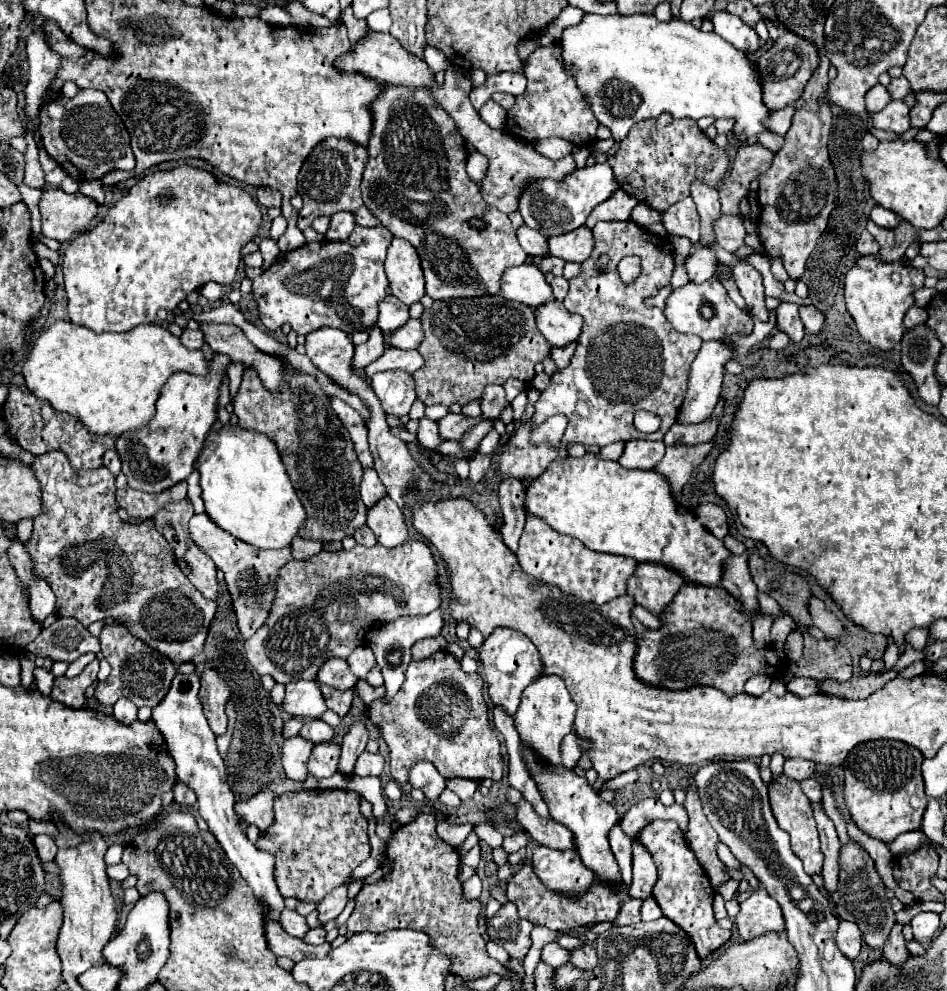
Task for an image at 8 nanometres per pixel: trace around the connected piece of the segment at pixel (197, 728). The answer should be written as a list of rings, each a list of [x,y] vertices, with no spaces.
[[[196,672],[192,674],[176,674],[172,680],[172,688],[168,696],[152,708],[154,722],[158,730],[162,732],[168,752],[176,762],[176,776],[184,784],[192,786],[196,796],[198,796],[198,808],[200,816],[208,822],[210,832],[216,836],[218,844],[226,852],[228,860],[238,868],[240,876],[248,882],[248,886],[254,890],[254,896],[258,900],[264,900],[272,912],[282,912],[284,910],[284,898],[280,896],[276,882],[272,880],[272,854],[260,852],[246,836],[240,826],[240,818],[234,812],[234,794],[230,792],[228,780],[226,780],[226,768],[224,760],[218,754],[216,748],[216,736],[208,728],[206,716],[200,708],[198,700],[198,690],[200,690],[200,678]]]

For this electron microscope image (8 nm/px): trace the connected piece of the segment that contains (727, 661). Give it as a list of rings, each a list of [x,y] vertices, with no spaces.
[[[684,584],[658,618],[662,622],[658,630],[646,628],[644,634],[636,636],[638,650],[632,670],[646,686],[662,690],[712,686],[726,696],[736,696],[744,692],[746,680],[756,674],[766,674],[770,678],[782,674],[782,658],[772,648],[758,650],[754,646],[750,616],[722,586]]]

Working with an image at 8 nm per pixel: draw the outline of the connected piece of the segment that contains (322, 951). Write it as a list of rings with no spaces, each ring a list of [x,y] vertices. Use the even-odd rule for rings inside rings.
[[[260,902],[262,910],[264,910],[264,936],[268,942],[268,948],[272,952],[276,952],[276,956],[288,956],[294,962],[304,960],[304,958],[324,958],[330,950],[330,944],[322,944],[322,946],[308,946],[298,938],[288,936],[280,924],[276,920],[270,918],[270,910],[264,902]]]

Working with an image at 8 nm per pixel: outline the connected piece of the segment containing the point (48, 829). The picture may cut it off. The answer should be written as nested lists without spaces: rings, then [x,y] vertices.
[[[30,820],[30,832],[32,832],[32,834],[48,834],[48,836],[54,838],[56,826],[52,826],[50,822],[36,822],[36,820]]]

